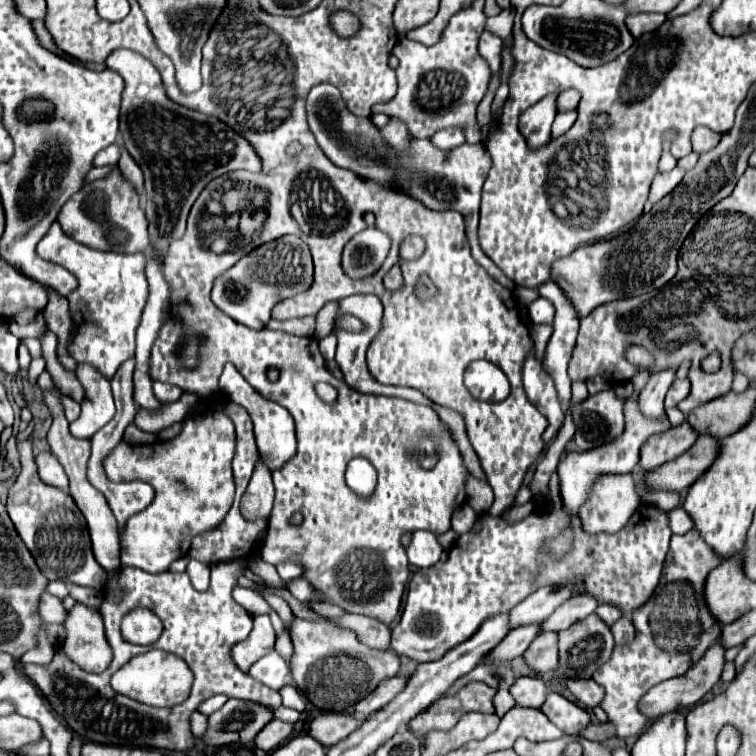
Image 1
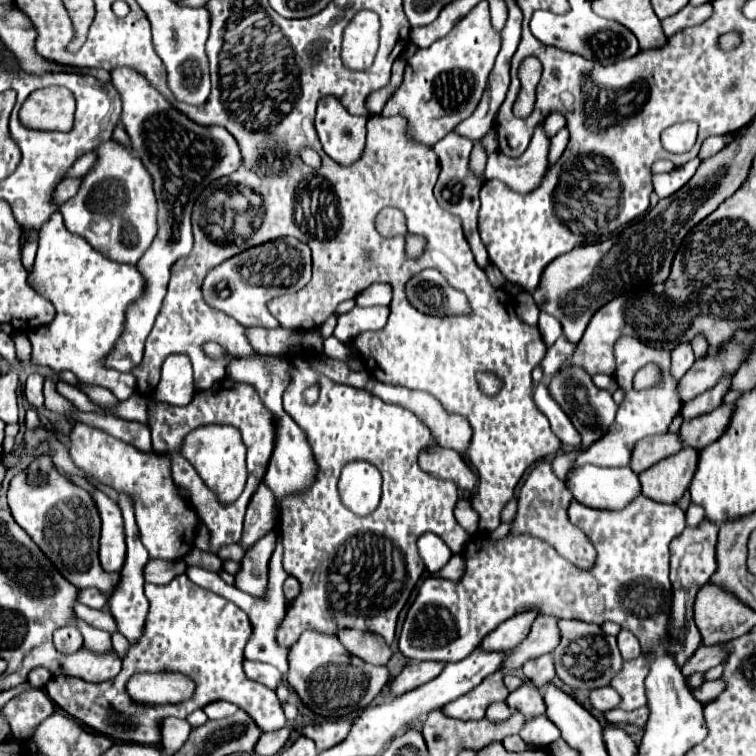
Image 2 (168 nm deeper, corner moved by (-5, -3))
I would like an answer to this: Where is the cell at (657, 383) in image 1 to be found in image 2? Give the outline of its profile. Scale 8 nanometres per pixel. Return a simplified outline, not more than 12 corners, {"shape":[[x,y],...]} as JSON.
{"shape":[[691,343],[671,351],[671,373],[681,379],[693,363]]}

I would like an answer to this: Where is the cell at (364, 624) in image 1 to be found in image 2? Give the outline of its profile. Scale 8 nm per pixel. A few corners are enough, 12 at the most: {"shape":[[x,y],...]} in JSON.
{"shape":[[341,629],[341,645],[371,665],[387,665],[391,649],[369,631]]}

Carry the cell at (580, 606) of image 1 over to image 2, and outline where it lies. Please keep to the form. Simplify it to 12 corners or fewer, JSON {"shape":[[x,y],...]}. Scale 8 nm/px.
{"shape":[[539,615],[521,645],[505,657],[505,671],[551,653],[559,643],[557,617]]}

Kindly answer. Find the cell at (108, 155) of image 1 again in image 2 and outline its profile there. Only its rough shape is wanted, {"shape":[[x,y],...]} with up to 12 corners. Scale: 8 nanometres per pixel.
{"shape":[[85,153],[85,157],[73,163],[73,169],[65,179],[83,177],[95,165],[95,153]]}

